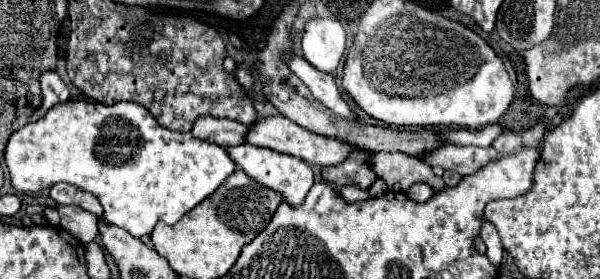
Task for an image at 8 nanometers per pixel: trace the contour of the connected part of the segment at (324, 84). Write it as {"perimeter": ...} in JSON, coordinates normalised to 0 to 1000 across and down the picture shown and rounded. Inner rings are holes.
{"perimeter":[[[490,197],[480,226],[483,226],[487,262],[497,269],[513,305],[513,319],[523,341],[523,355],[530,355],[533,369],[540,369],[553,405],[560,405],[563,419],[570,419],[577,434],[593,434],[597,427],[590,412],[590,398],[580,384],[580,369],[573,362],[567,319],[560,312],[560,283],[553,269],[540,269],[537,254],[527,254],[500,197]]]}

